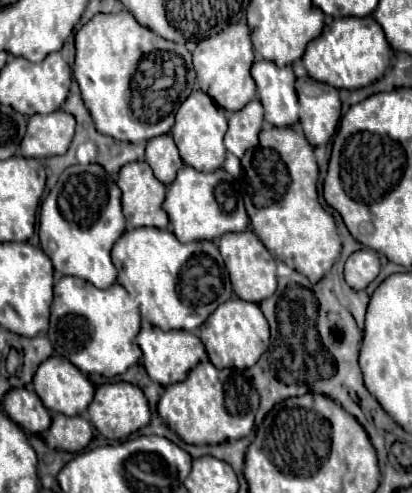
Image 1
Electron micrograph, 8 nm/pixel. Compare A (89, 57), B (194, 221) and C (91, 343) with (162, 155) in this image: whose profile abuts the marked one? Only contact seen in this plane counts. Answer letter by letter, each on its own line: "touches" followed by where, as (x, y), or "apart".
A: touches (158, 135)
B: touches (176, 174)
C: apart

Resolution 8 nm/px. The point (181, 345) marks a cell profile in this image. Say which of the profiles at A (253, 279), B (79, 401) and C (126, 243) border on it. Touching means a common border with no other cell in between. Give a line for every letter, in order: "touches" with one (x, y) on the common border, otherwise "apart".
A: apart
B: apart
C: touches (167, 330)

